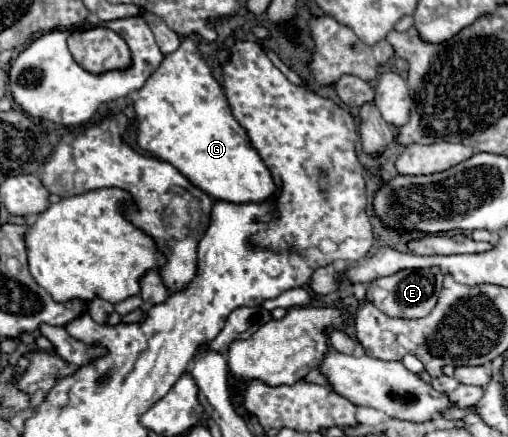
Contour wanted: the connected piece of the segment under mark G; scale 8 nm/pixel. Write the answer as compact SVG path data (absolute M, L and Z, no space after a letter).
M190 38L184 40L176 52L164 56L160 68L138 90L138 100L134 102L134 110L138 120L138 130L136 130L138 146L150 152L154 158L170 162L196 188L204 190L210 198L226 200L226 202L260 202L274 194L276 186L272 182L270 170L266 168L254 146L250 144L246 130L234 120L222 86L214 80L210 68L202 60L196 44Z

